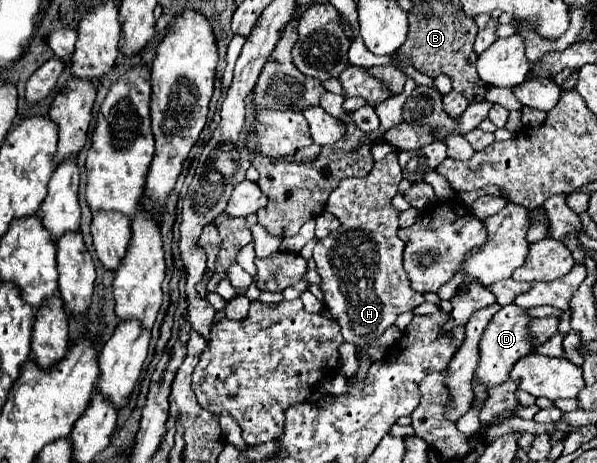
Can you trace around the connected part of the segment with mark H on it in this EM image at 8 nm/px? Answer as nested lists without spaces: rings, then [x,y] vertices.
[[[389,153],[383,161],[375,163],[371,173],[363,179],[345,179],[327,199],[325,209],[339,219],[339,229],[331,231],[325,239],[315,245],[313,259],[317,263],[317,273],[323,279],[321,291],[325,295],[325,307],[335,315],[341,325],[341,335],[353,345],[367,345],[383,335],[391,327],[397,315],[415,309],[425,299],[421,293],[415,293],[409,285],[407,273],[403,269],[403,241],[397,237],[399,229],[399,211],[391,205],[391,199],[397,195],[397,185],[401,181],[401,167],[397,163],[397,153]]]

